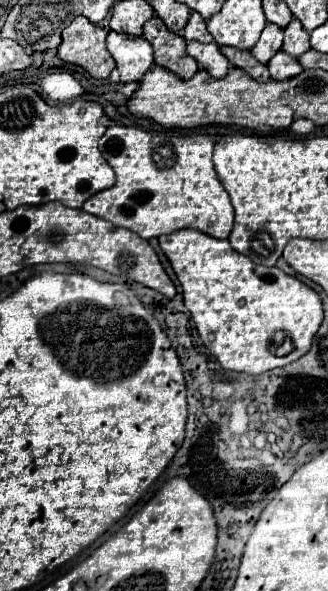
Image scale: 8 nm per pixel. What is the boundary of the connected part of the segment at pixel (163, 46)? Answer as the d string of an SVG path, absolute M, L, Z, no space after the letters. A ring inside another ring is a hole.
M153 16L145 22L143 38L155 50L155 64L177 74L181 80L189 80L199 70L197 62L185 50L187 42L181 36L169 32L161 18Z

